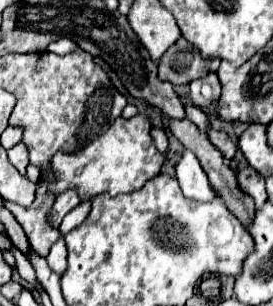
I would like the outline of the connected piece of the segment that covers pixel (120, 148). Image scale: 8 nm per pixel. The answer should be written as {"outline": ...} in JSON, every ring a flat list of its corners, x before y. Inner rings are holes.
{"outline":[[139,113,131,119,119,117,97,141,89,143,85,149,77,151,77,153,69,153,69,155,57,153,51,159,51,169,57,177,55,183,51,185,51,189,57,195,67,187,75,187,81,199,83,197,89,199,99,193,117,195,117,193,141,189,145,185,145,181,149,181,151,177,155,177,161,171,161,165,165,161,163,153,159,153,155,149,151,129,153,129,153,125,145,113]]}

